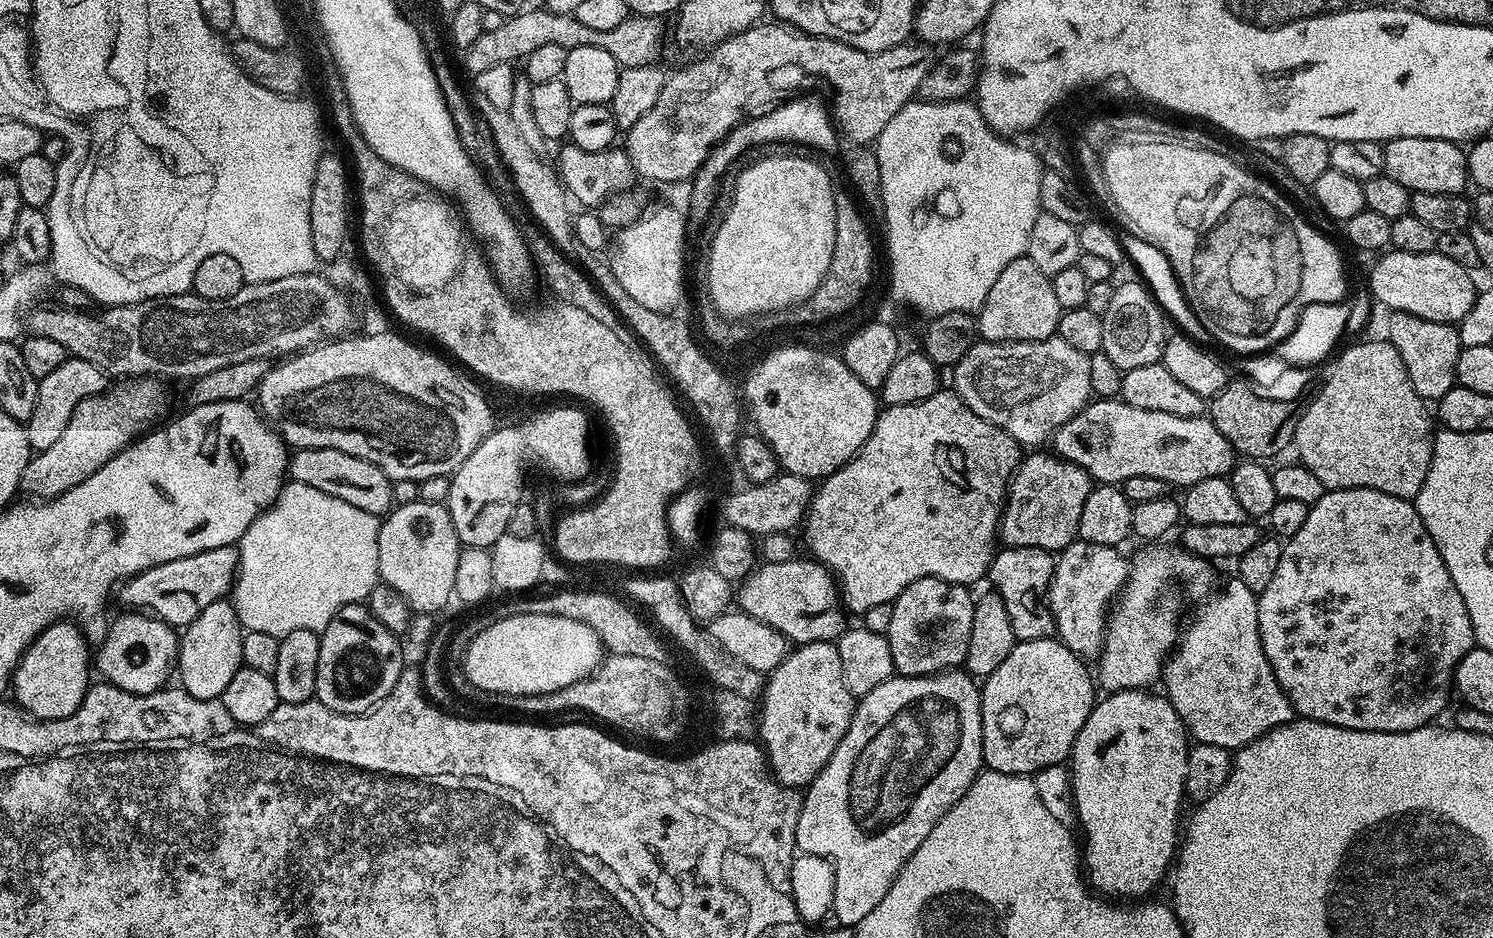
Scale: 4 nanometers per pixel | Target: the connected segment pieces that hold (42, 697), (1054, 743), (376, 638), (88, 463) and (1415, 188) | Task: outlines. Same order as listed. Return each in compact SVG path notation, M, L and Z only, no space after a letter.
M57 622L51 624L46 630L42 630L42 634L38 634L31 646L24 651L24 656L16 664L16 671L12 673L10 692L11 695L16 695L15 703L29 717L38 720L61 720L74 714L74 710L78 710L78 706L84 700L90 687L90 679L88 680L90 652L88 656L88 648L90 649L89 641L75 623Z
M1058 638L1022 640L1012 647L1010 654L1006 654L998 670L983 677L980 709L984 731L984 764L991 771L1026 776L1044 767L1064 764L1071 757L1078 730L1082 730L1098 699L1093 673L1091 676L1084 664L1087 663Z
M363 603L348 604L331 618L329 624L319 633L318 670L316 671L316 695L319 700L332 712L341 712L347 716L358 716L370 708L376 707L394 690L394 682L398 682L400 672L406 667L406 660L400 653L400 644L397 633L386 630L373 618Z
M141 376L124 378L113 384L116 385L113 388L111 385L100 395L78 402L61 436L29 460L26 470L22 470L19 487L21 493L28 495L25 497L36 502L58 498L66 490L78 486L78 482L86 482L90 474L106 466L106 462L110 462L110 458L117 456L123 448L153 431L154 426L169 415L168 392L164 389L163 379Z
M1394 138L1387 141L1384 144L1384 175L1394 178L1394 182L1402 182L1411 193L1460 194L1470 184L1465 149L1457 141L1438 138Z

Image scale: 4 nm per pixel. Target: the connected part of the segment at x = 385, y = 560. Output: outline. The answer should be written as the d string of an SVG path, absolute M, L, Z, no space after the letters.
M418 499L401 508L393 507L383 517L378 534L380 580L398 590L413 613L436 614L453 599L454 569L458 566L461 547L454 522L444 504Z

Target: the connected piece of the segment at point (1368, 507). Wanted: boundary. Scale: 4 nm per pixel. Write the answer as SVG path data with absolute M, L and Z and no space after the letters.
M1333 488L1325 491L1323 498L1318 503L1309 507L1308 513L1306 514L1306 522L1303 523L1302 530L1298 530L1298 534L1287 537L1286 543L1281 550L1281 557L1278 560L1278 568L1274 572L1273 578L1267 583L1266 588L1258 593L1256 606L1258 608L1258 634L1262 640L1262 650L1274 670L1274 678L1278 678L1278 686L1282 686L1286 698L1292 703L1293 713L1297 717L1306 720L1326 722L1330 726L1342 726L1350 730L1405 732L1406 730L1414 730L1415 728L1431 725L1435 721L1432 719L1447 706L1448 695L1453 695L1454 677L1456 675L1458 662L1462 662L1462 658L1466 658L1466 654L1471 648L1477 647L1474 626L1470 622L1470 614L1466 614L1466 602L1462 602L1462 594L1458 594L1458 586L1454 586L1454 578L1450 578L1450 570L1446 570L1446 562L1442 562L1442 554L1438 554L1438 546L1434 546L1434 538L1432 537L1431 531L1422 522L1415 503L1411 500L1394 498L1394 494L1382 494L1382 490L1374 490L1373 488Z

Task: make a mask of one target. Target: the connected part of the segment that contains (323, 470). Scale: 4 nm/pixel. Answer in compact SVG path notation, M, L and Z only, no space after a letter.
M302 448L293 451L288 462L287 475L306 486L314 486L314 490L322 490L322 494L342 498L342 502L350 502L350 506L366 510L366 514L383 517L393 507L392 481L386 473L362 458L354 458L354 454L342 454L342 450Z

